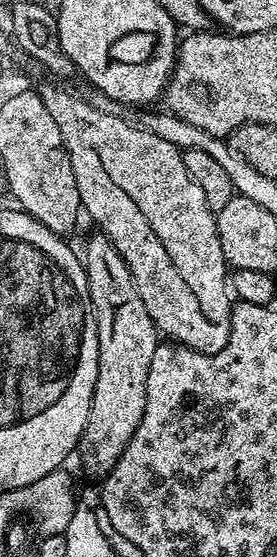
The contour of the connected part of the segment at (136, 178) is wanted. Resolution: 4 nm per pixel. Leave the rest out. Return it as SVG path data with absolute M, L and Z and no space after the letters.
M53 83L43 84L39 94L43 105L47 105L47 113L51 113L55 125L59 125L59 133L63 133L63 145L71 157L71 169L75 175L81 179L83 171L87 171L83 157L95 161L97 151L105 169L111 173L109 181L119 187L141 213L179 281L191 287L201 301L201 309L215 325L229 327L231 295L227 290L227 264L219 245L217 216L207 205L203 189L195 185L191 173L187 173L182 150L153 133L135 129L120 114L112 115L84 103L79 96Z

